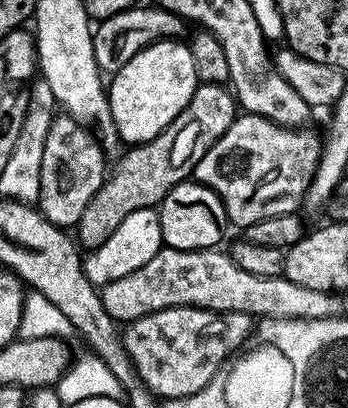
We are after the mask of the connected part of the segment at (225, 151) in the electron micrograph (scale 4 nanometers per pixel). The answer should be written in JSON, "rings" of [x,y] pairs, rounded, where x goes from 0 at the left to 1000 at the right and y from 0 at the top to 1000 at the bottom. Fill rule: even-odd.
{"rings":[[[693,275],[678,297],[661,301],[655,319],[621,343],[615,360],[603,360],[603,370],[592,370],[580,390],[569,390],[560,441],[603,458],[632,480],[670,554],[727,551],[787,527],[851,522],[871,505],[879,458],[891,458],[891,439],[920,387],[922,328],[894,326],[891,319],[885,311],[828,316],[761,287]]]}

